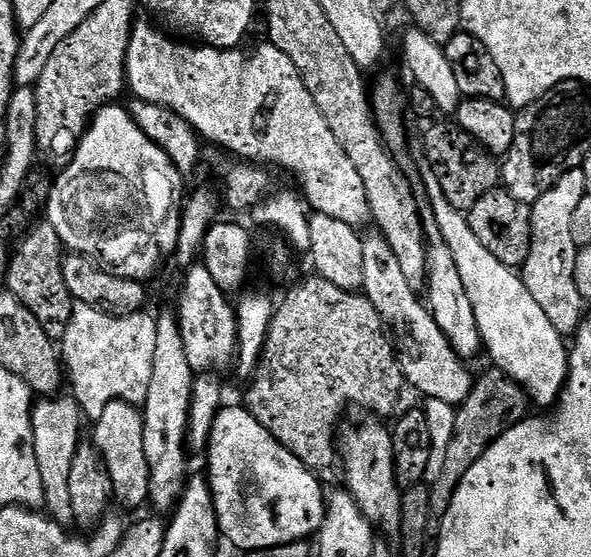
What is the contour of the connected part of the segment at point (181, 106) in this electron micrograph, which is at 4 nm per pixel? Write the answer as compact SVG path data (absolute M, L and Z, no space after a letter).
M141 22L134 23L129 39L125 79L128 91L133 91L132 95L136 99L170 108L172 112L182 116L197 131L198 136L208 143L210 140L211 143L234 152L242 161L256 162L261 166L274 164L275 167L290 172L297 179L296 187L300 195L314 213L339 218L339 222L347 222L356 229L360 229L361 224L370 223L367 190L363 190L359 172L352 165L351 158L347 158L343 146L339 146L339 138L331 134L331 126L327 126L323 110L315 106L315 98L311 98L311 90L307 90L299 70L295 70L295 62L291 62L291 58L287 58L283 50L262 42L250 56L244 56L241 50L210 48L193 42L182 42L166 34L160 27L157 28Z

